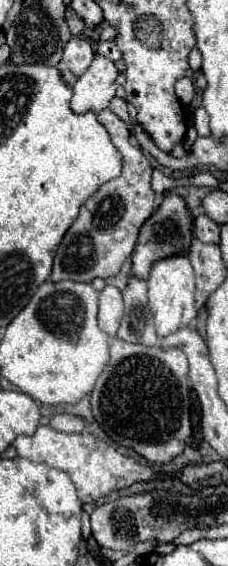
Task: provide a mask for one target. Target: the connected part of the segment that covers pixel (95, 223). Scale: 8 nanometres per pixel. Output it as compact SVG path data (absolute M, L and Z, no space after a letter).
M102 110L98 120L108 130L114 146L120 150L124 158L122 174L100 186L96 194L92 194L80 208L80 216L66 232L56 256L54 256L54 270L52 280L74 280L74 282L92 282L94 278L114 278L126 258L130 258L142 224L152 216L156 210L156 194L150 188L152 166L148 158L130 144L130 130L128 126L110 110Z

